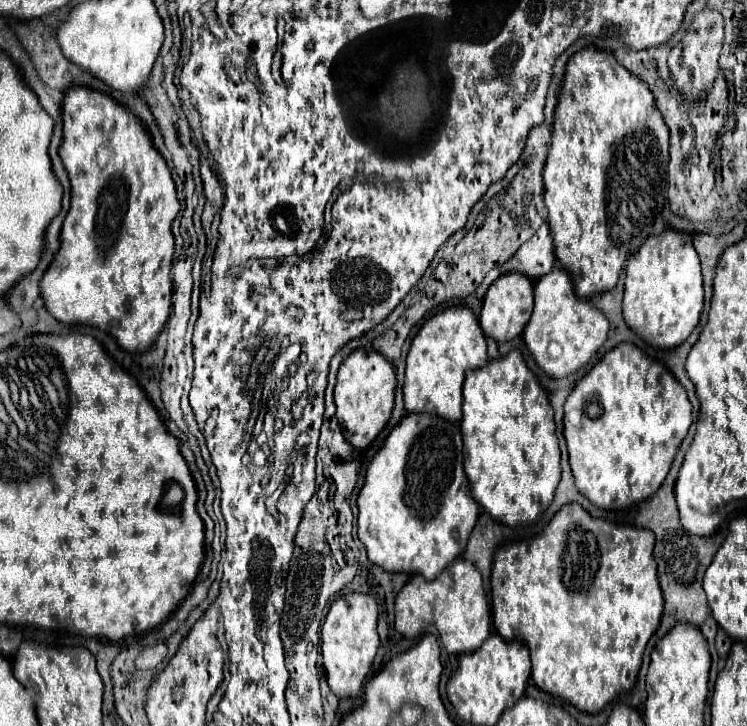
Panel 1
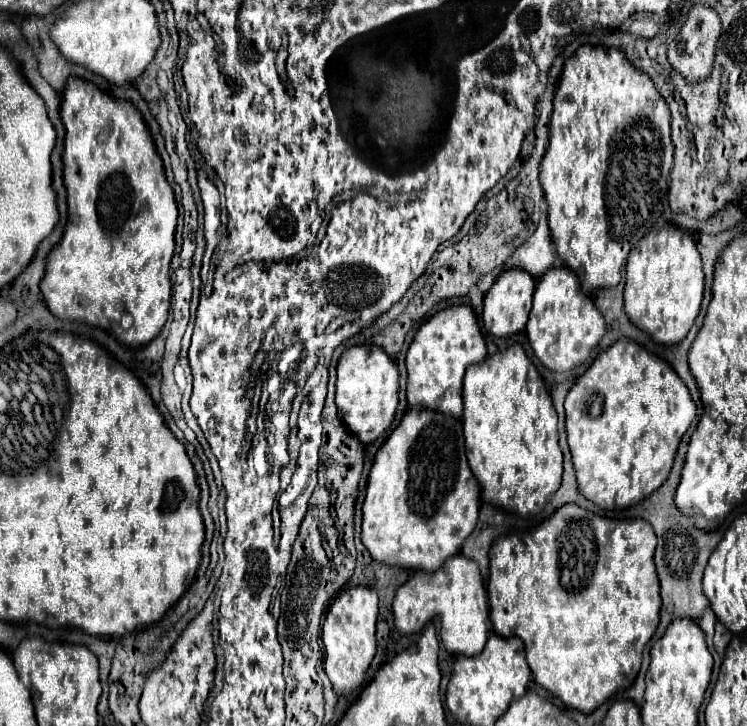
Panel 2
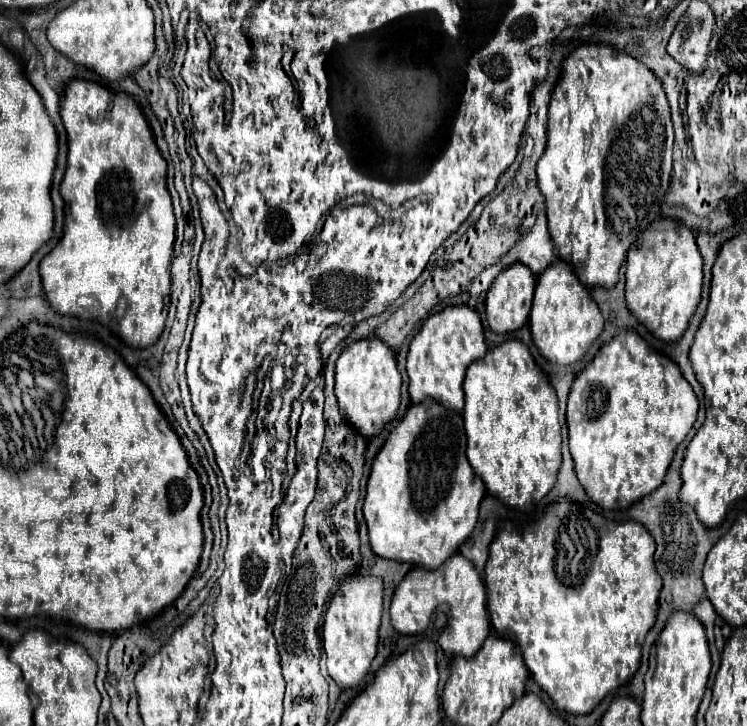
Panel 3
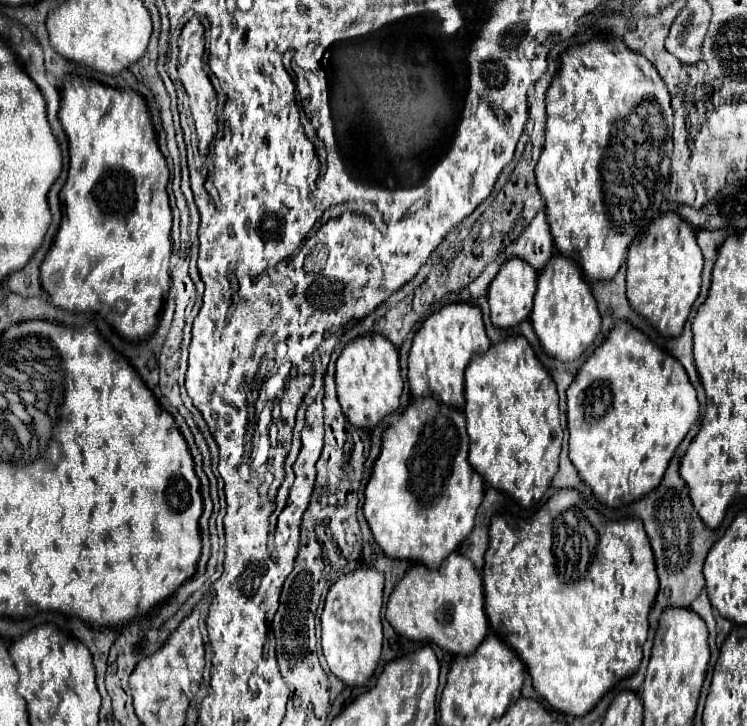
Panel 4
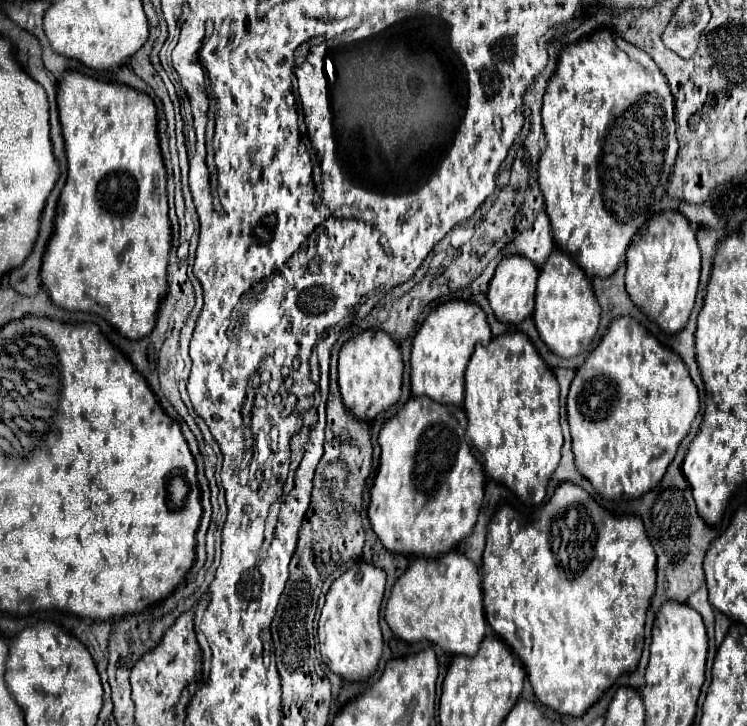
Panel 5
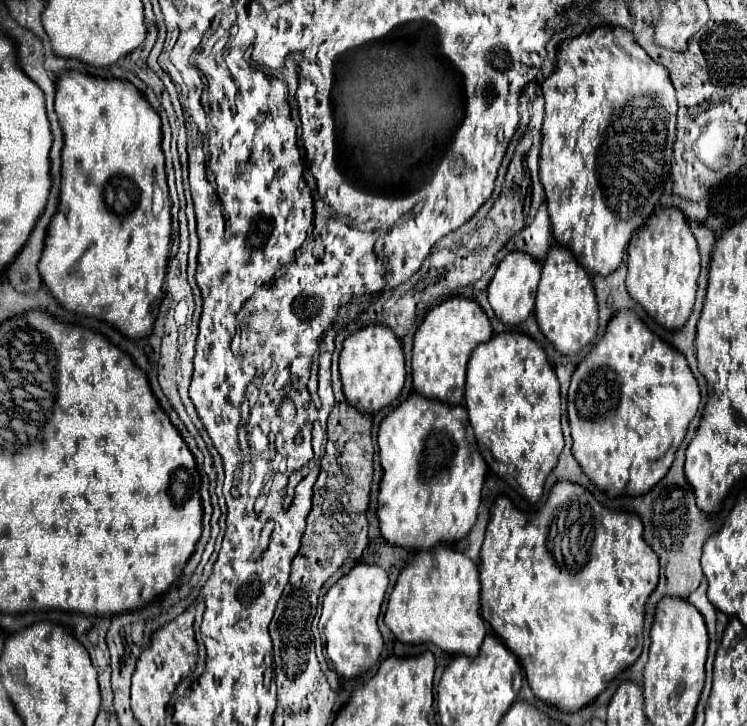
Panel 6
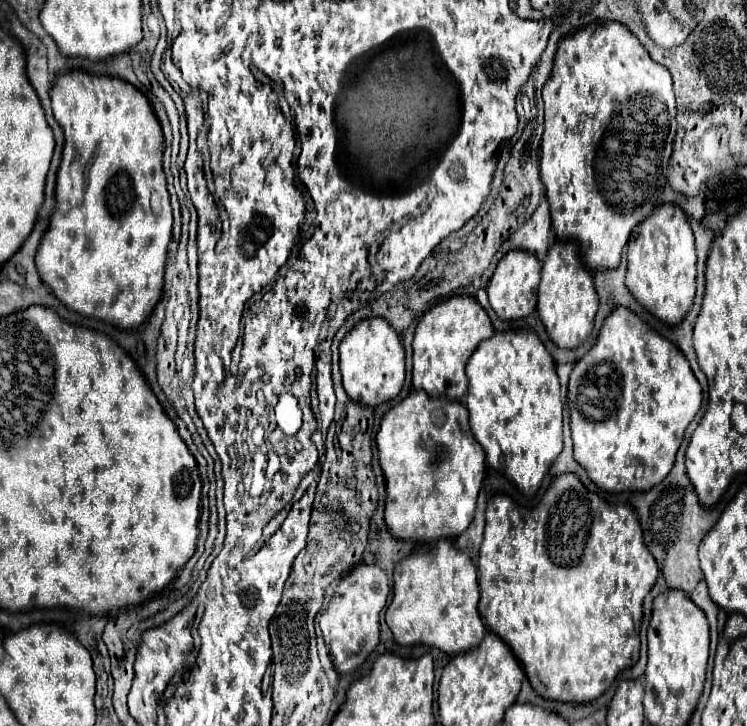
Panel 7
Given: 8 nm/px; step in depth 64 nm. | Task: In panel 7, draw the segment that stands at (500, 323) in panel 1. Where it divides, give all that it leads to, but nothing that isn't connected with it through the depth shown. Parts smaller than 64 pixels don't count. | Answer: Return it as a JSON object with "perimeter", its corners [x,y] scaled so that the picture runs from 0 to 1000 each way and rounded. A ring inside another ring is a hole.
{"perimeter":[[[685,344],[667,361],[664,375],[653,394],[653,410],[659,427],[667,433],[669,441],[696,441],[718,424],[723,366],[726,364],[715,353],[710,353],[710,347],[699,347],[699,344]]]}

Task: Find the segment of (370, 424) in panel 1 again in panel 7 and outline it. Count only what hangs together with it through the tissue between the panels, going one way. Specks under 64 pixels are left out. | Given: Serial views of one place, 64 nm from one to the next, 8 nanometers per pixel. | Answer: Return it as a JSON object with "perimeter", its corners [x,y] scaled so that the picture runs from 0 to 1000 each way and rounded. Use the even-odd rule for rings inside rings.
{"perimeter":[[[511,438],[485,441],[455,474],[455,515],[463,543],[482,559],[503,562],[530,548],[541,532],[541,479],[535,463]]]}

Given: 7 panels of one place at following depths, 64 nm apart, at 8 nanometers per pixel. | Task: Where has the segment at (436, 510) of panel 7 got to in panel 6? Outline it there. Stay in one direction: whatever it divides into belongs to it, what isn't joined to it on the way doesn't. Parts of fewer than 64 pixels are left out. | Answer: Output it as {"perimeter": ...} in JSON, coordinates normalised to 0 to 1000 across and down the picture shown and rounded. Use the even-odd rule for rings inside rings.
{"perimeter":[[[552,543],[527,567],[522,567],[506,592],[506,617],[511,636],[511,661],[506,675],[506,725],[509,738],[525,749],[546,758],[576,758],[584,749],[608,749],[621,741],[637,719],[645,689],[645,667],[653,639],[645,634],[635,598],[627,590],[624,562],[610,556],[592,556],[589,551]]]}

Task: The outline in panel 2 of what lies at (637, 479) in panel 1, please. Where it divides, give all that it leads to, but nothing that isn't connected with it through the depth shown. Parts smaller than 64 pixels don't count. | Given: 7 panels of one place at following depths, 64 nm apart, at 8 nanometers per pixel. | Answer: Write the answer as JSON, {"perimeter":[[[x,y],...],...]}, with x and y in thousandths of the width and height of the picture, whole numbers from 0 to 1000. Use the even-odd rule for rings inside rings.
{"perimeter":[[[838,466],[822,471],[771,523],[758,545],[755,562],[774,675],[803,700],[841,700],[881,675],[900,645],[910,603],[932,573],[932,556],[900,504]]]}

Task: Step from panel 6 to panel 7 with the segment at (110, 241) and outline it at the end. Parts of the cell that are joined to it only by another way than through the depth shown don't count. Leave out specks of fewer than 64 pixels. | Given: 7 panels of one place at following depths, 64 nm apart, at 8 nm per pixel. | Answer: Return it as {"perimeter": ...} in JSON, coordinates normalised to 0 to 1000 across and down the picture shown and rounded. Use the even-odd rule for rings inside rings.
{"perimeter":[[[94,96],[86,102],[78,102],[72,110],[70,121],[70,152],[78,165],[78,171],[86,179],[86,209],[83,209],[83,223],[78,234],[78,253],[75,253],[75,284],[72,295],[67,300],[67,311],[56,328],[51,353],[48,353],[48,369],[54,375],[54,383],[59,391],[64,391],[72,402],[72,408],[94,427],[107,430],[112,435],[123,435],[131,441],[139,441],[145,446],[174,446],[177,452],[187,452],[203,433],[206,421],[212,419],[217,408],[217,394],[220,394],[220,366],[222,366],[222,350],[225,350],[225,336],[230,331],[230,287],[228,287],[228,270],[222,262],[222,242],[217,234],[217,209],[220,209],[220,187],[214,168],[198,140],[198,135],[179,121],[174,113],[163,107],[150,107],[150,105],[126,105],[110,96]],[[206,264],[217,267],[217,292],[209,298],[201,284],[201,273]]]}

